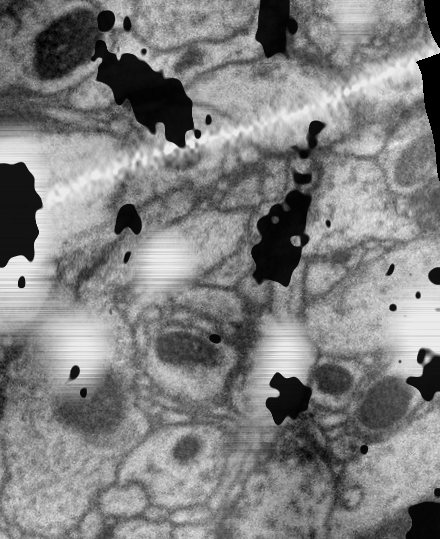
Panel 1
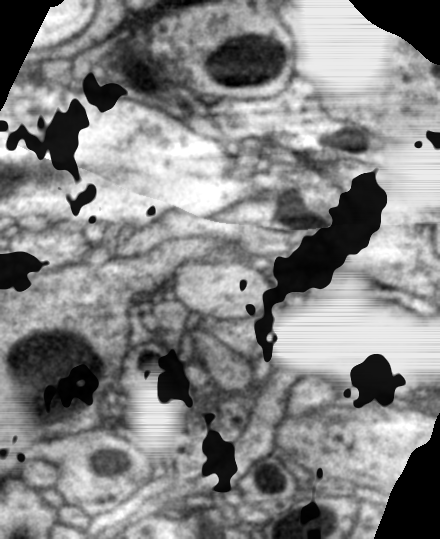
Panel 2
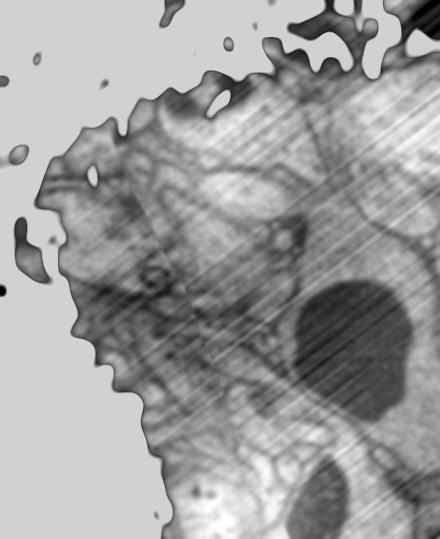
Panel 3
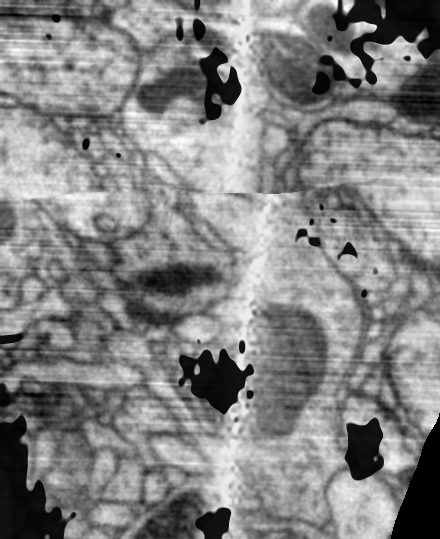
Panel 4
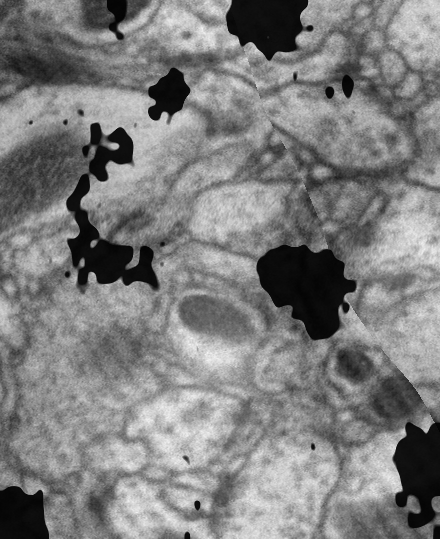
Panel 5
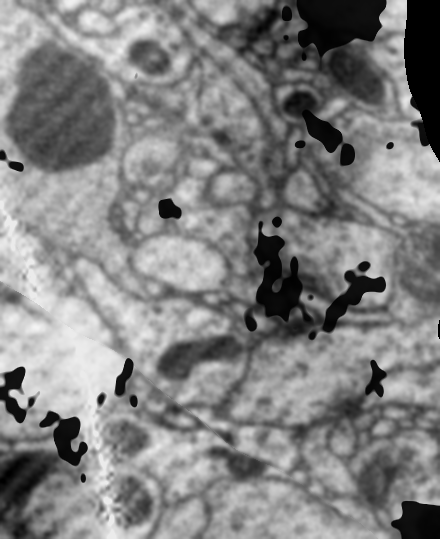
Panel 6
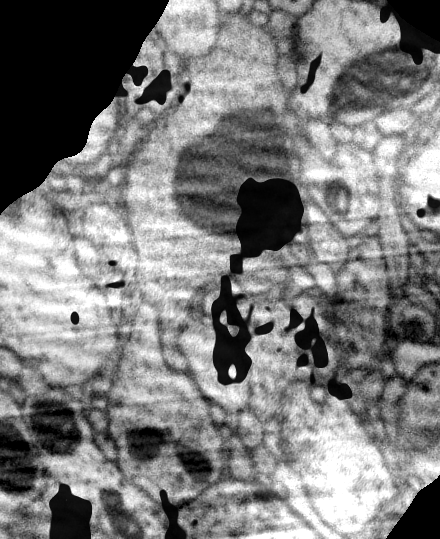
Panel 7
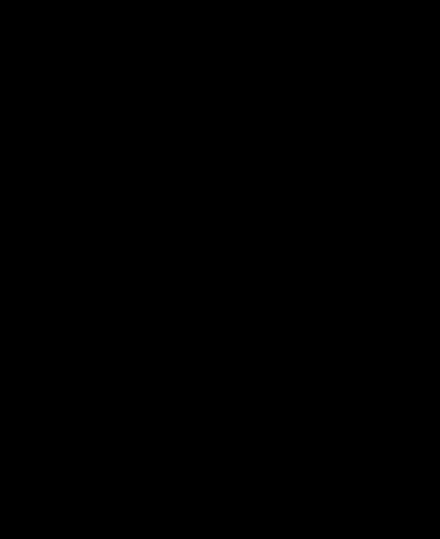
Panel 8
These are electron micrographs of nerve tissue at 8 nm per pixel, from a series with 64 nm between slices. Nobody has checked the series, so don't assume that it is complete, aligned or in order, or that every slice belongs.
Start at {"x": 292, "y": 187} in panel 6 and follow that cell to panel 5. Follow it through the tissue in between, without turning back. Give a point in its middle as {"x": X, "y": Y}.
{"x": 378, "y": 294}

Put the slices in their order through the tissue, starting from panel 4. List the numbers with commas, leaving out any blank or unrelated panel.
4, 3, 7, 6, 2, 1, 5

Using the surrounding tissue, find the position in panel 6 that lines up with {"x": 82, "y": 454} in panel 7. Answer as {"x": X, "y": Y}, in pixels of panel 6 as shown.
{"x": 163, "y": 441}

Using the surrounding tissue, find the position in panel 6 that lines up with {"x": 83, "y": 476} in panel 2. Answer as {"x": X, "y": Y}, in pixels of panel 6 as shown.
{"x": 128, "y": 36}

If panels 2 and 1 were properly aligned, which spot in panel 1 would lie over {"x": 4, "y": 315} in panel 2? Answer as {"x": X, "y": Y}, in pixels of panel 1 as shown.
{"x": 20, "y": 385}

